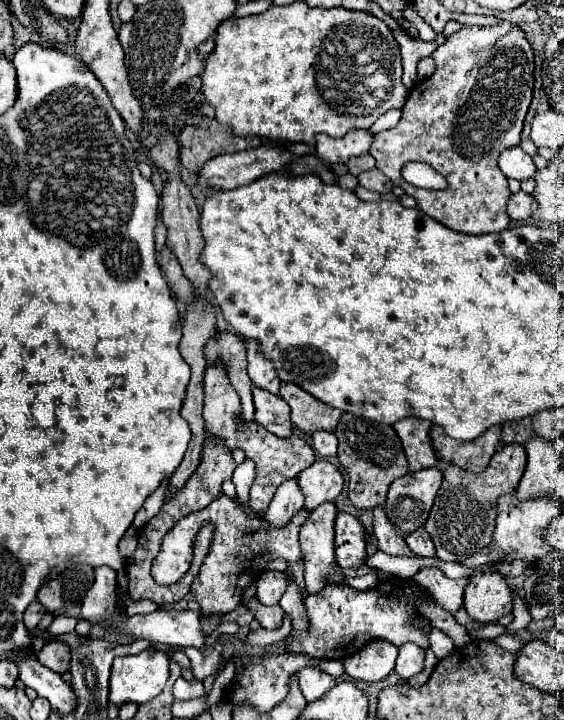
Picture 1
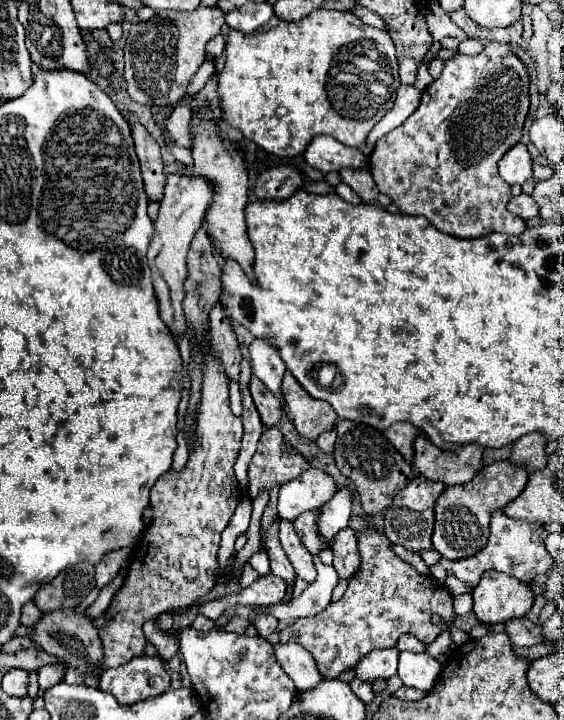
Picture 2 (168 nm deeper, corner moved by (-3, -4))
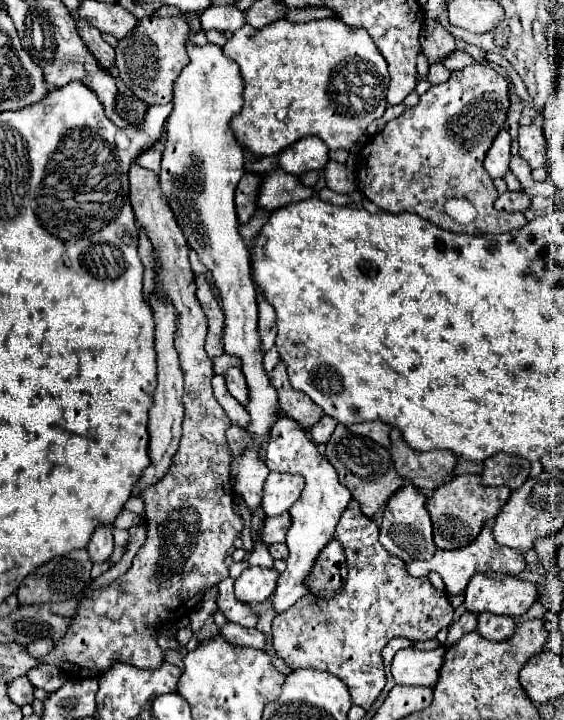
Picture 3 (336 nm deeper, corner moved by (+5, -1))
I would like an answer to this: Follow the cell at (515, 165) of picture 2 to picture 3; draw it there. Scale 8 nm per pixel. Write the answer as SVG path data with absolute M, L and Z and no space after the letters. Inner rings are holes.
M500 129L500 135L494 139L484 159L484 169L492 179L496 179L504 177L504 173L508 171L508 163L510 163L510 133L506 129Z

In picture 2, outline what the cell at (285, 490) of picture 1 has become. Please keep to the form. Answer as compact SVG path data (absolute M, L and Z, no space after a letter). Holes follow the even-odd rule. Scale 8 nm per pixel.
M280 520L278 538L280 538L280 544L282 544L288 560L296 568L296 574L300 578L304 578L306 582L314 582L316 580L316 566L312 562L312 556L308 554L308 550L300 542L300 538L298 538L298 534L294 530L294 522Z

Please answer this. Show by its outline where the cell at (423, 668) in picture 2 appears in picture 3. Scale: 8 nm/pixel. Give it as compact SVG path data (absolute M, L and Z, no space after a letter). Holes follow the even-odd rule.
M414 647L400 649L392 661L392 675L400 685L414 687L434 687L438 681L438 671L444 663L444 647L434 651L418 651Z

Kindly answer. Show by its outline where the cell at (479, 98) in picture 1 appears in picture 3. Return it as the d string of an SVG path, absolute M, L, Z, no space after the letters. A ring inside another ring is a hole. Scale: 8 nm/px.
M474 63L462 71L452 71L450 79L446 83L434 85L430 91L426 91L420 97L420 103L414 107L406 107L400 117L386 123L384 131L370 137L366 145L356 155L356 183L358 189L380 209L388 213L416 213L424 217L426 221L438 225L440 229L448 229L454 233L470 233L470 235L482 235L482 233L506 233L512 229L524 227L528 221L522 213L502 213L494 209L494 201L498 197L498 191L482 167L484 155L488 147L492 145L494 137L504 125L504 119L508 115L508 79L494 71L488 63ZM450 197L468 199L476 207L476 219L470 225L460 225L452 221L446 211L444 203Z

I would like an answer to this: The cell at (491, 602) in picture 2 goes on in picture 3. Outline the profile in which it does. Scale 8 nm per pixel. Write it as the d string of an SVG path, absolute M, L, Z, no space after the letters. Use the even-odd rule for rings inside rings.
M478 573L466 587L464 607L472 613L496 613L508 617L524 615L538 599L536 585L514 575Z

